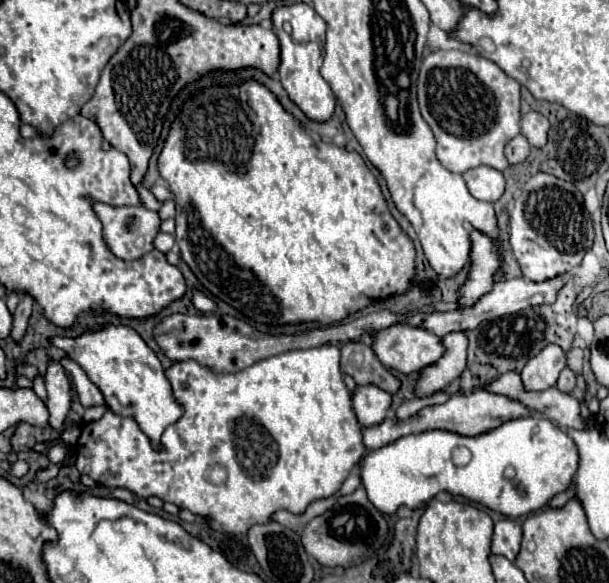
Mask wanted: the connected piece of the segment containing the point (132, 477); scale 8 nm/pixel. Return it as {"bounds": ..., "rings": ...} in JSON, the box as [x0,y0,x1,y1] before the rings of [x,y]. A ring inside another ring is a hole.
{"bounds":[75,344,367,534],"rings":[[[333,344],[263,358],[237,374],[215,376],[193,360],[177,362],[165,374],[175,400],[183,406],[183,416],[163,432],[161,450],[153,448],[133,418],[123,418],[107,408],[99,420],[85,424],[81,430],[75,446],[75,466],[81,474],[105,486],[127,488],[141,498],[157,496],[193,514],[211,516],[213,530],[245,534],[251,524],[269,522],[269,516],[277,510],[299,514],[317,498],[337,494],[349,470],[367,452],[359,440],[361,426],[351,408],[351,392],[345,388],[339,370],[339,348]],[[215,464],[227,470],[227,480],[221,486],[207,480],[207,472]]]}

